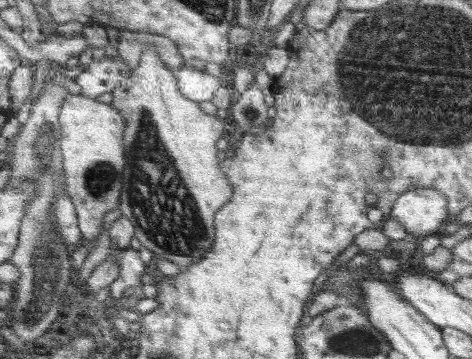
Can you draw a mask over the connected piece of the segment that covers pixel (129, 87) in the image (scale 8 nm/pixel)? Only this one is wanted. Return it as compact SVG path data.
M153 46L144 48L141 52L141 60L139 61L139 67L134 70L131 78L126 79L122 82L117 90L113 92L114 99L112 105L117 107L124 115L127 117L127 132L126 132L126 148L129 150L129 158L127 158L127 174L125 174L125 184L122 194L122 204L119 206L120 210L123 212L124 216L127 216L129 220L132 220L135 228L137 230L137 238L139 239L139 244L147 250L151 250L155 254L155 259L167 260L173 262L173 264L178 264L180 270L187 270L195 262L201 261L203 254L207 250L211 250L213 242L215 242L215 230L213 230L213 216L215 212L229 202L229 198L234 194L234 187L229 184L230 179L226 177L226 173L223 170L219 170L219 160L213 158L217 156L217 140L221 138L223 134L223 126L225 126L225 120L216 115L207 114L199 105L198 102L193 102L190 98L185 98L178 86L177 75L174 71L167 68L159 54L157 54L157 49Z

